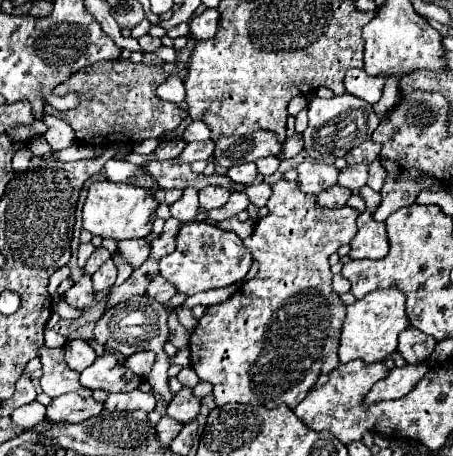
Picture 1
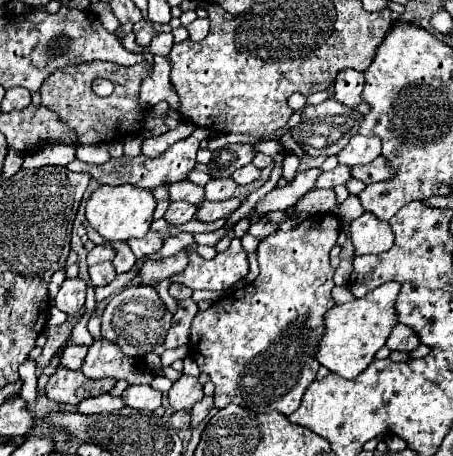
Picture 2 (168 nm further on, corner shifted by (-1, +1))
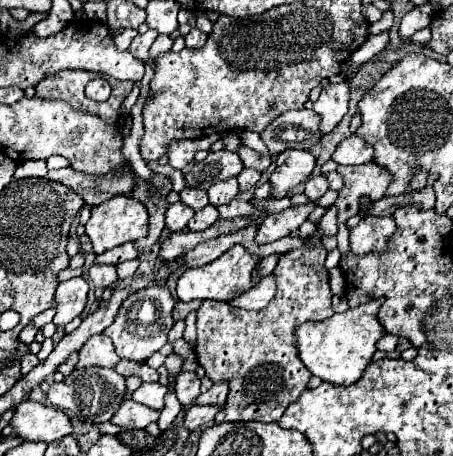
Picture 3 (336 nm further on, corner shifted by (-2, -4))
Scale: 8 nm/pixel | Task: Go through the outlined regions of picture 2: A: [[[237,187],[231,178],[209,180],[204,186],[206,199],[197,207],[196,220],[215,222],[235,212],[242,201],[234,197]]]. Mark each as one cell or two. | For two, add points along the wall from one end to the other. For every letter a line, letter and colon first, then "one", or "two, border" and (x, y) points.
A: two, border (233, 197), (231, 196), (219, 201), (206, 199)

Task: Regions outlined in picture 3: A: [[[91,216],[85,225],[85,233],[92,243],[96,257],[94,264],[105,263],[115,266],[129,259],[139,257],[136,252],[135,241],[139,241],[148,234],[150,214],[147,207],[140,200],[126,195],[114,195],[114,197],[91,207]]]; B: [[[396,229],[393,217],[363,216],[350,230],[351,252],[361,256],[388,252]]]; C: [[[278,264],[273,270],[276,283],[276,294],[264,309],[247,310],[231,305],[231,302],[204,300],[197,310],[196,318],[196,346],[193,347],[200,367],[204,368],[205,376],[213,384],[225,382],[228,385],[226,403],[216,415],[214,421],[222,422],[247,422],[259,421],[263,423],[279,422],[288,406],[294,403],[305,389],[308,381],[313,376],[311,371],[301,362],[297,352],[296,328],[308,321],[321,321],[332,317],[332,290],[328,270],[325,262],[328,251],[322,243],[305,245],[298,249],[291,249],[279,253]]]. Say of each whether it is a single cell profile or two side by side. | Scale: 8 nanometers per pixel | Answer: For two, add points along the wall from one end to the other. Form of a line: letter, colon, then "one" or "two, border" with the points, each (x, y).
A: two, border (134, 242), (123, 242), (96, 255)
B: one
C: one

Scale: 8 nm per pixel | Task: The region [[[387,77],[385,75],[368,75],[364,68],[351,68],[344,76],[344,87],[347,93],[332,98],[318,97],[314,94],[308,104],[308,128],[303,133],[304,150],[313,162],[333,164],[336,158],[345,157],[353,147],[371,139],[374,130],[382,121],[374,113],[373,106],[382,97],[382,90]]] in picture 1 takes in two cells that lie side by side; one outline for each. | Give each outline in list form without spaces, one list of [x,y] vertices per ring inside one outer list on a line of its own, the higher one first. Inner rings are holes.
[[[351,68],[346,71],[343,83],[347,93],[374,105],[382,97],[386,79],[385,75],[368,75],[364,68]]]
[[[343,93],[341,96],[334,94],[329,99],[322,99],[314,94],[307,109],[308,128],[303,133],[303,149],[309,155],[308,159],[325,164],[333,164],[336,158],[345,157],[350,149],[371,139],[374,130],[382,121],[374,113],[371,103],[350,93]]]

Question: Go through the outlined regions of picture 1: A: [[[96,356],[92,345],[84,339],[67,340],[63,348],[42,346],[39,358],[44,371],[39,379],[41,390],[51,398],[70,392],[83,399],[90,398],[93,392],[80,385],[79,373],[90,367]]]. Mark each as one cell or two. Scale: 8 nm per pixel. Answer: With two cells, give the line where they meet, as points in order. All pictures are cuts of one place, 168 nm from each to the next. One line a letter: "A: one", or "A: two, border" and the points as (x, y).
A: two, border (63, 348), (64, 361), (78, 373)

